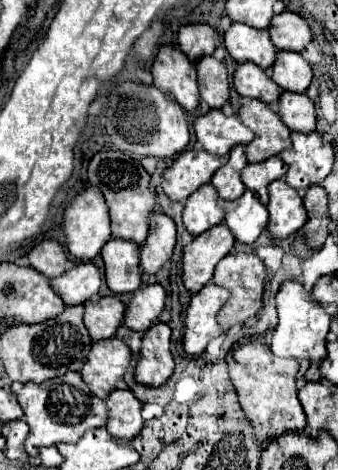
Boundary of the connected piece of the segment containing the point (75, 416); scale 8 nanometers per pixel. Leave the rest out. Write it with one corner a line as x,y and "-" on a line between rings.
66,372
64,376
42,384
26,382
18,394
18,402
24,410
24,420
30,426
28,442
36,448
56,446
60,442
78,442
86,430
102,428
108,416
106,402
90,394
90,388
86,382
82,382
82,376
78,372

